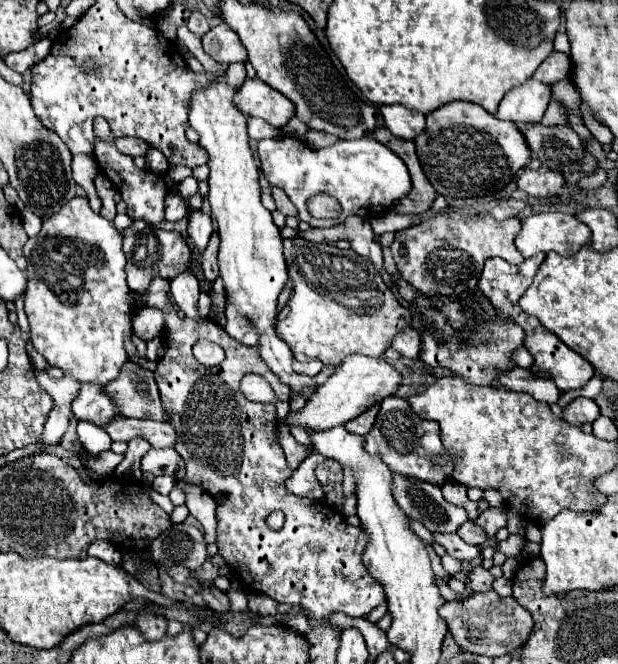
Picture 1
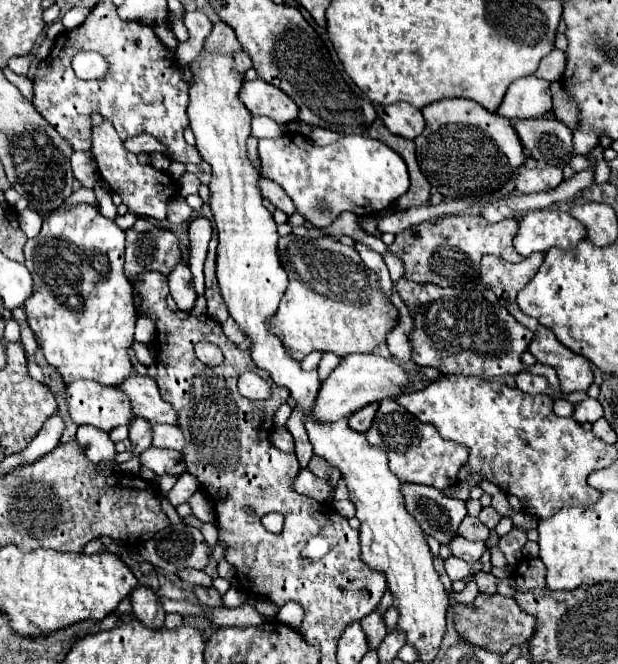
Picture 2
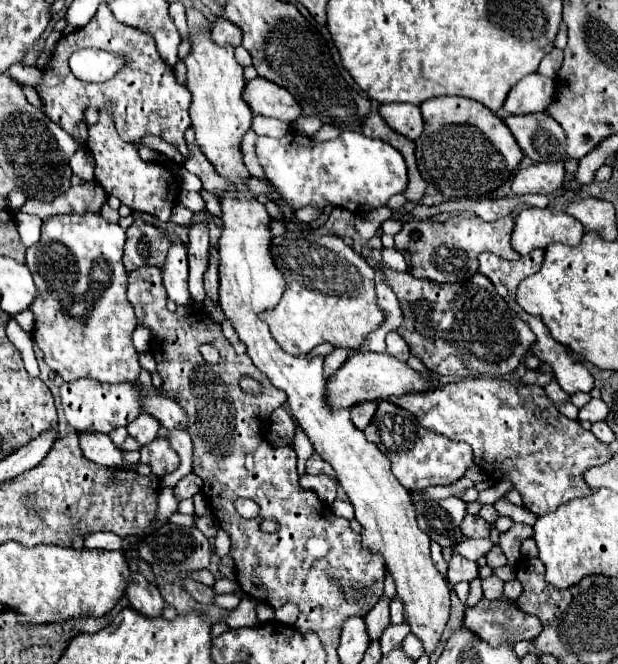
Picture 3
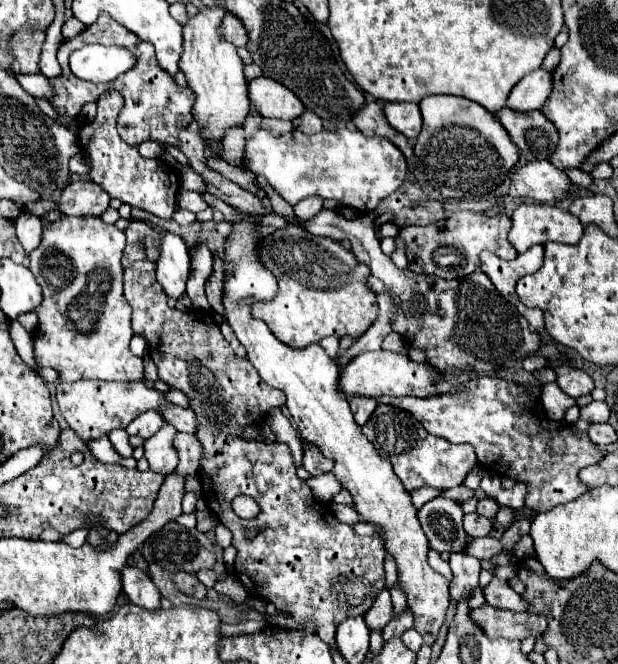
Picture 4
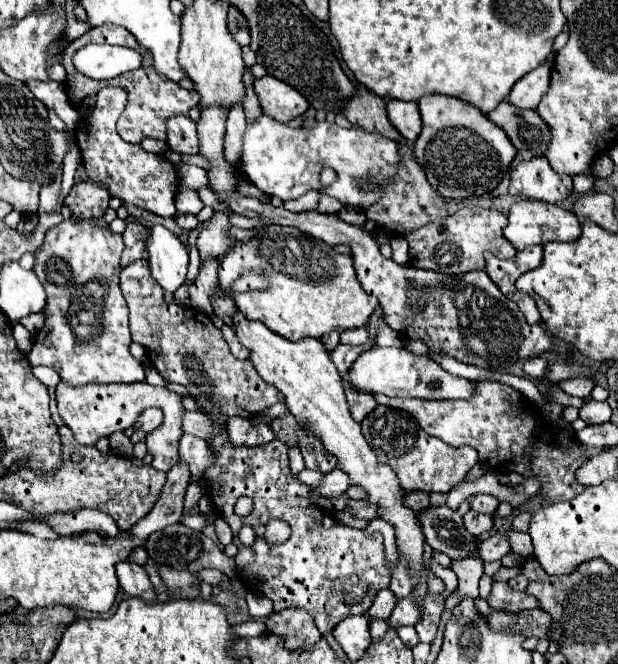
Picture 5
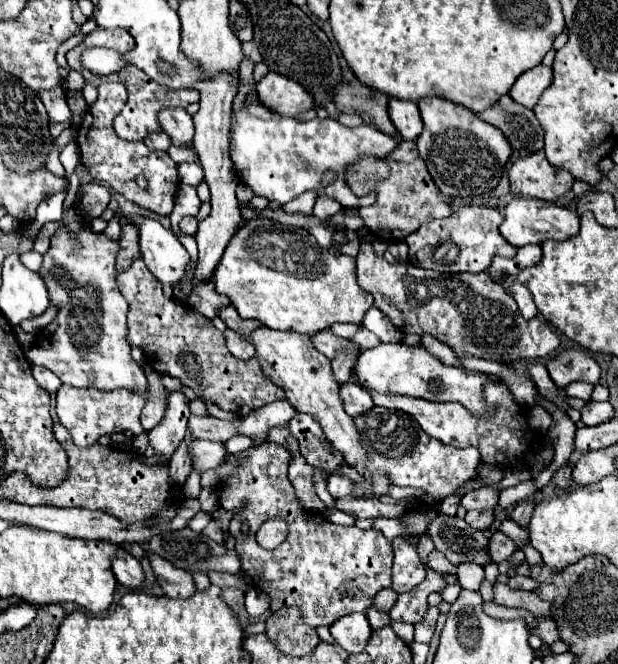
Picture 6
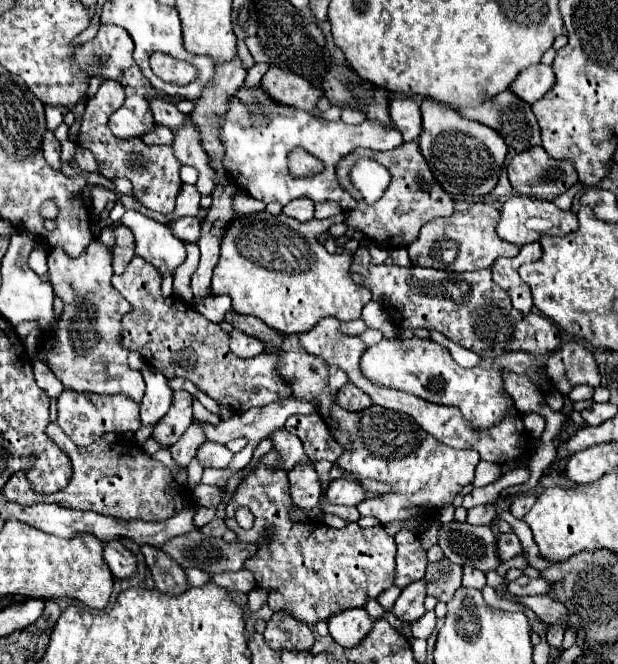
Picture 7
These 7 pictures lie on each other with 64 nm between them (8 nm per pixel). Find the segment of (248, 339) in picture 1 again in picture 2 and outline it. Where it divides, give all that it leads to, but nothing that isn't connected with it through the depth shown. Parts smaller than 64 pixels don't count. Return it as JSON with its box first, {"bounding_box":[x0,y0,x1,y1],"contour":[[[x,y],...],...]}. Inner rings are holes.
{"bounding_box":[222,318,248,350],"contour":[[[228,318],[228,320],[222,324],[222,328],[224,328],[224,334],[226,334],[240,350],[248,350],[248,340],[244,340],[244,334],[236,328],[236,322],[234,322],[232,318]]]}

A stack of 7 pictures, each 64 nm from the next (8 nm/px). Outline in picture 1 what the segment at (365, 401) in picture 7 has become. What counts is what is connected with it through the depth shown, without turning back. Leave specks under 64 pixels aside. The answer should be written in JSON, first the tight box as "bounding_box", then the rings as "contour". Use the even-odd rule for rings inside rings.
{"bounding_box":[344,404,378,434],"contour":[[[378,404],[376,406],[370,406],[366,412],[362,412],[360,416],[348,420],[344,426],[350,430],[350,432],[356,432],[356,434],[368,434],[374,420],[376,420],[376,414],[378,414]]]}

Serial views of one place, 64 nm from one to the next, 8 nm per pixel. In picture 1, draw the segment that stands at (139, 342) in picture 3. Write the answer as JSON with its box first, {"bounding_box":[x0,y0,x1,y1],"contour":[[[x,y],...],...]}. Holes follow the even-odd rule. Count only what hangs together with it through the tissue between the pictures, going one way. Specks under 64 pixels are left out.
{"bounding_box":[134,308,164,342],"contour":[[[142,308],[134,316],[134,334],[140,336],[144,342],[148,342],[154,336],[158,336],[162,332],[162,326],[164,326],[164,320],[162,320],[162,312],[160,310]]]}

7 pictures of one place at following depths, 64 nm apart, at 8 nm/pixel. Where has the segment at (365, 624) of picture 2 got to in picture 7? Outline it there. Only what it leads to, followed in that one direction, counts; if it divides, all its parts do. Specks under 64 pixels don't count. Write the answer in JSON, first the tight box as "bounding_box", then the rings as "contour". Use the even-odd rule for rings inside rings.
{"bounding_box":[378,586,402,610],"contour":[[[390,586],[388,590],[384,590],[384,592],[378,596],[378,602],[382,604],[382,608],[384,608],[384,610],[390,610],[390,608],[392,608],[392,604],[396,602],[396,598],[400,596],[400,592],[402,592],[402,590],[400,590],[398,586]]]}

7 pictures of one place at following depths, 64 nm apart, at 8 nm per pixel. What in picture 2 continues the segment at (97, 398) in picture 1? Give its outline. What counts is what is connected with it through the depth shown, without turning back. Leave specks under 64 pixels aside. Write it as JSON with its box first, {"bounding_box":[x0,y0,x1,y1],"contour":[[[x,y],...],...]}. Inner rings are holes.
{"bounding_box":[64,380,134,432],"contour":[[[76,380],[76,382],[66,384],[64,396],[66,396],[68,414],[76,426],[90,424],[90,426],[96,426],[104,432],[110,432],[112,428],[128,424],[134,418],[130,398],[116,386],[102,386],[102,384],[92,382],[92,380]]]}

